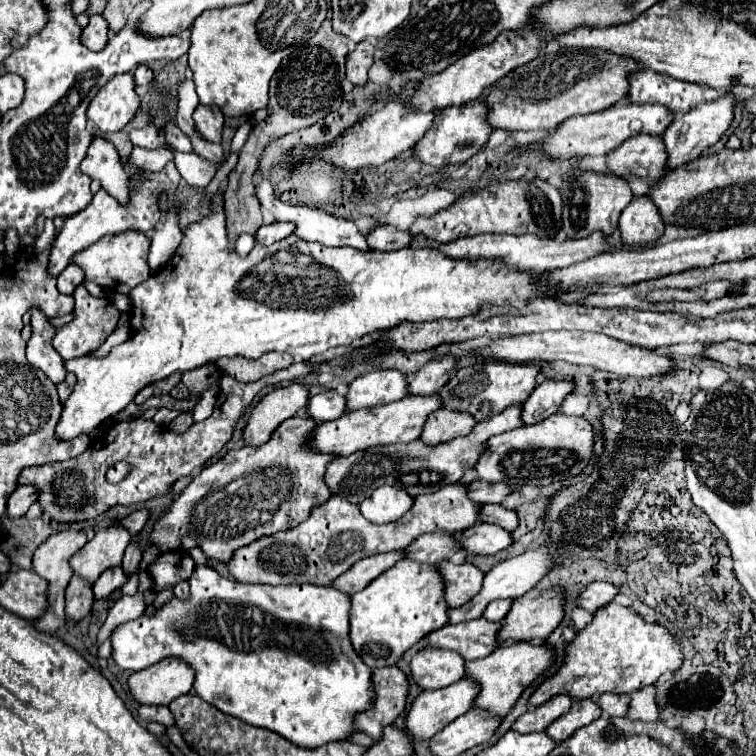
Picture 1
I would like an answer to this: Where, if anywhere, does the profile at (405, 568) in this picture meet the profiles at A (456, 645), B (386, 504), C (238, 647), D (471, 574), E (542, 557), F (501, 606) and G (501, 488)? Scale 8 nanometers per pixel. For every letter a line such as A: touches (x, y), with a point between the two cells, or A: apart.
A: touches (435, 629)
B: apart
C: touches (350, 640)
D: touches (443, 585)
E: touches (447, 615)
F: apart
G: apart

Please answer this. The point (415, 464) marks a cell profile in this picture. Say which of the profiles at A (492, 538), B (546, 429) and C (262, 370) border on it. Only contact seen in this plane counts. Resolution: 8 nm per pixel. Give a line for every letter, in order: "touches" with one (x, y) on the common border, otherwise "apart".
A: apart
B: touches (490, 438)
C: apart

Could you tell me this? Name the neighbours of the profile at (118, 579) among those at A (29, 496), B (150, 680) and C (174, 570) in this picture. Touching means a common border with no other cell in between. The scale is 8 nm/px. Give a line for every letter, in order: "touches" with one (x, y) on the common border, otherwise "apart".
A: apart
B: apart
C: apart

